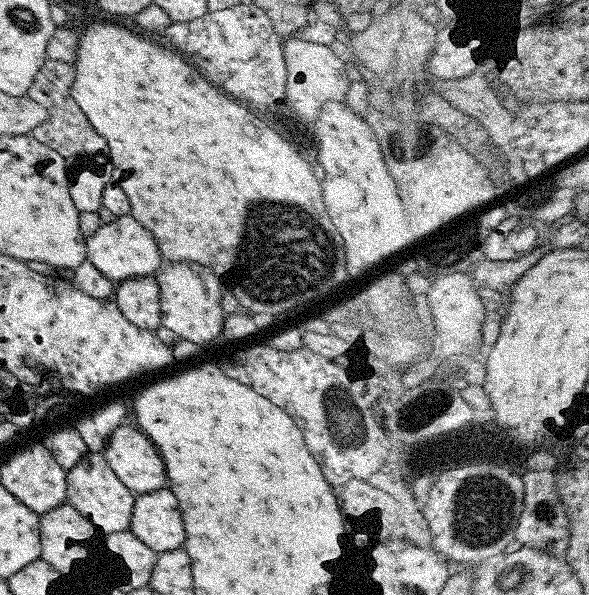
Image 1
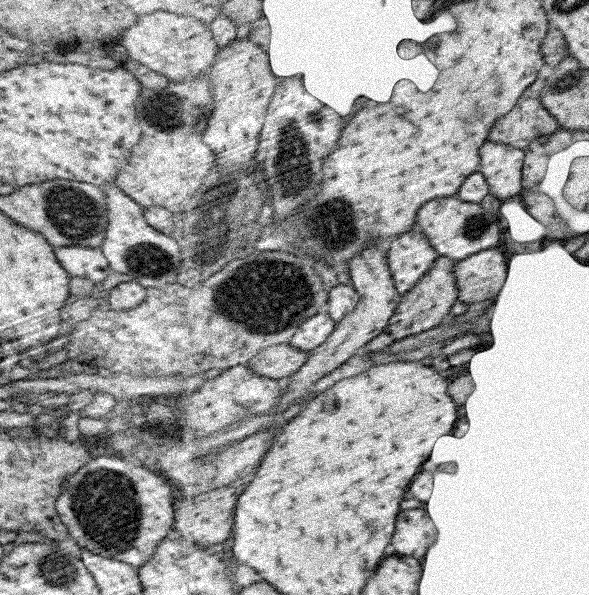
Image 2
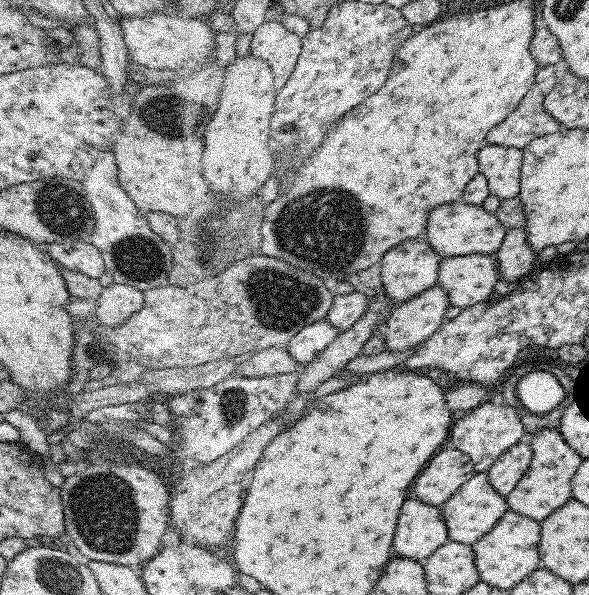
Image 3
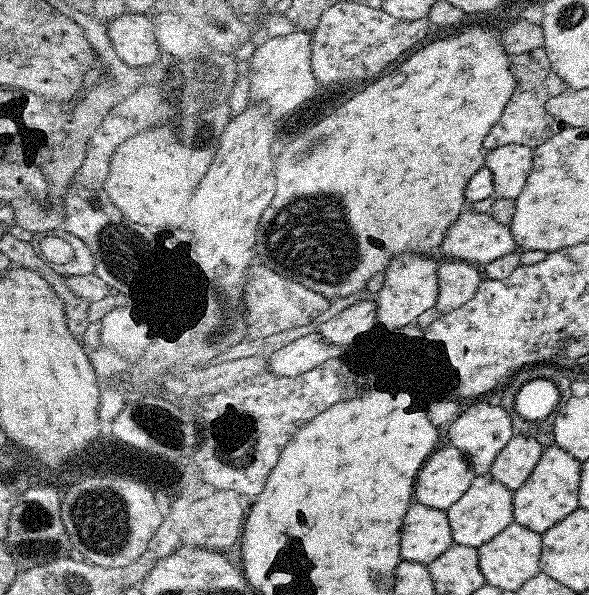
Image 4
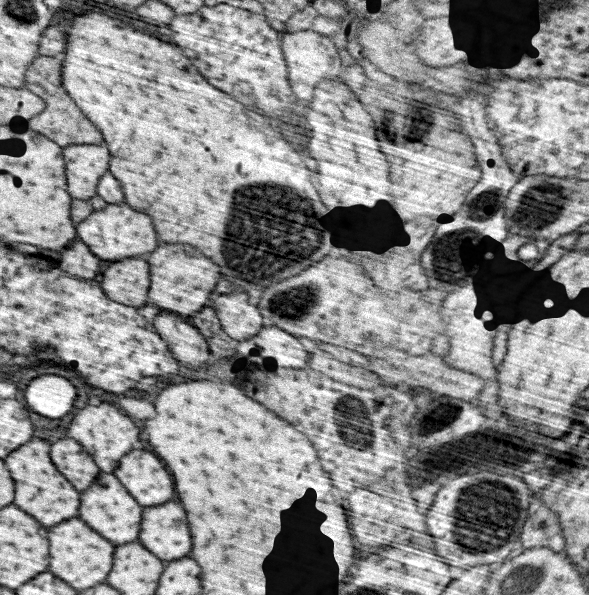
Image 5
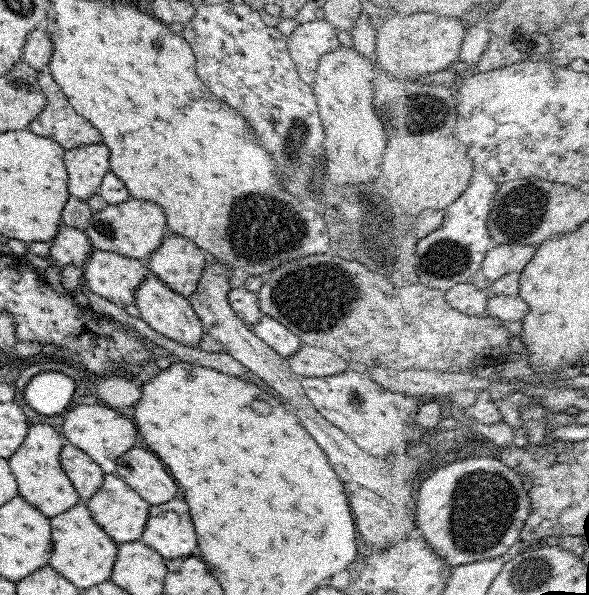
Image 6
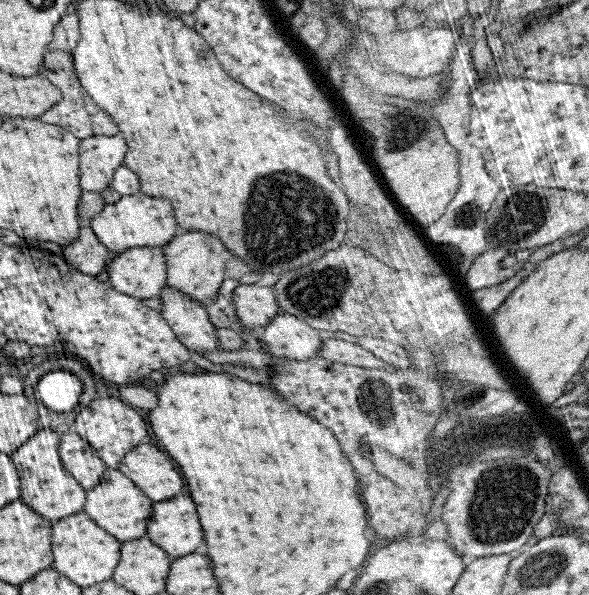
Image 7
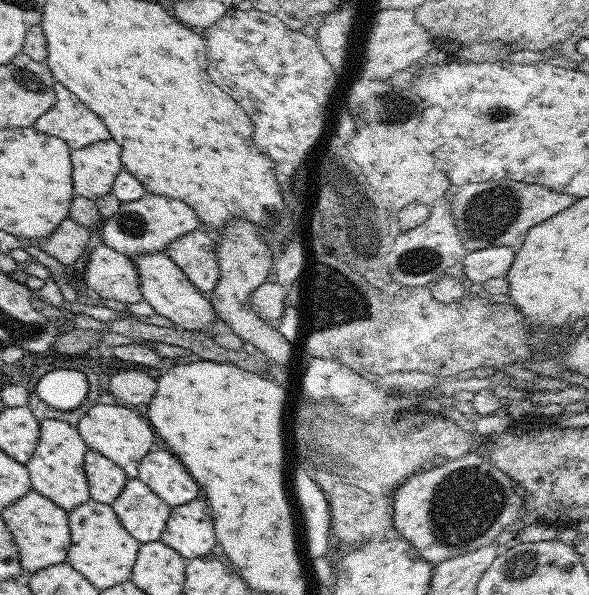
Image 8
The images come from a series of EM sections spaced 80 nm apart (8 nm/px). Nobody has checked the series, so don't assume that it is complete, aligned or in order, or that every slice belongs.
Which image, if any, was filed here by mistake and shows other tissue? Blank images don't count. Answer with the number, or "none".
none

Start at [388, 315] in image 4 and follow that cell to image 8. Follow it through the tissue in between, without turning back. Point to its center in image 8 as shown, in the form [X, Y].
[194, 254]

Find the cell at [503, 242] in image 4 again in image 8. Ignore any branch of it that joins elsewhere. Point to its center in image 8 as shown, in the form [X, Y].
[141, 227]

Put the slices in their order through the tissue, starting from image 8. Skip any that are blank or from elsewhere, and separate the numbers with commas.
8, 2, 6, 3, 7, 5, 1, 4

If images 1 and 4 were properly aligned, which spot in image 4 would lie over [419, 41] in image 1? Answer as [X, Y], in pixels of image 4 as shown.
[175, 30]

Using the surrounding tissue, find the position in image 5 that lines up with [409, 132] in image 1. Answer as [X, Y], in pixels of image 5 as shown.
[401, 118]

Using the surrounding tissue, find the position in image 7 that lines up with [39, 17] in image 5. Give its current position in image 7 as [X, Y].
[57, 6]

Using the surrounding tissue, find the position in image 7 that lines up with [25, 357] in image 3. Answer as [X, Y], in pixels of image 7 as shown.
[539, 372]

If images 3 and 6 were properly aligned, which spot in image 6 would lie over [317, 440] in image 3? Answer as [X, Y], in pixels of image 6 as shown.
[271, 440]

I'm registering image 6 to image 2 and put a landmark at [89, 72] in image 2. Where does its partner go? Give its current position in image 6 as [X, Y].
[499, 72]

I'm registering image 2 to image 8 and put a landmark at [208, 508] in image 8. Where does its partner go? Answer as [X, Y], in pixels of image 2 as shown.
[398, 507]

